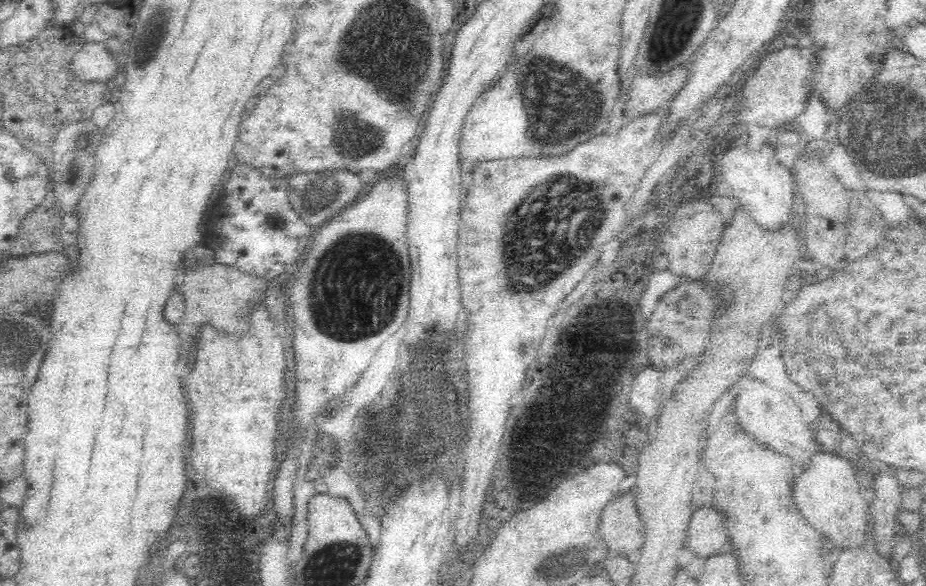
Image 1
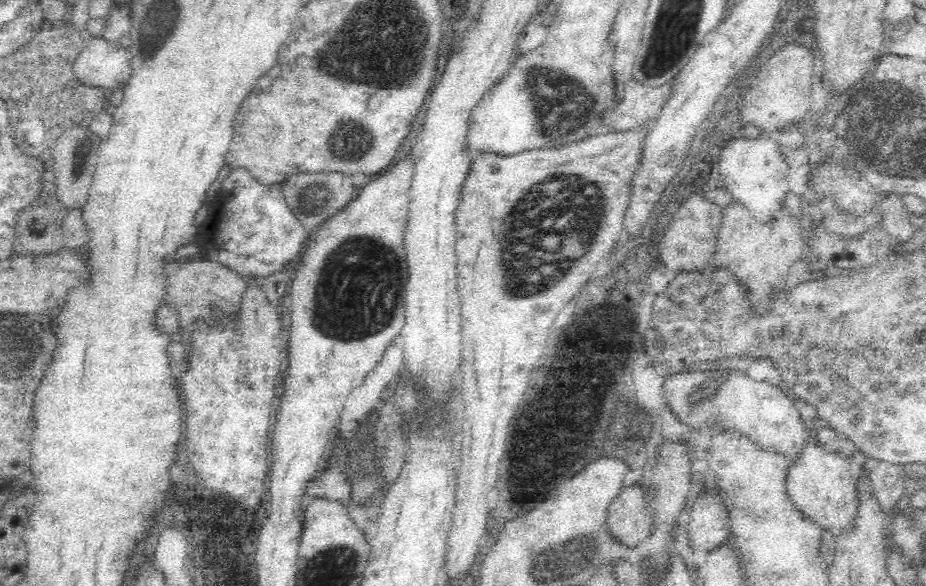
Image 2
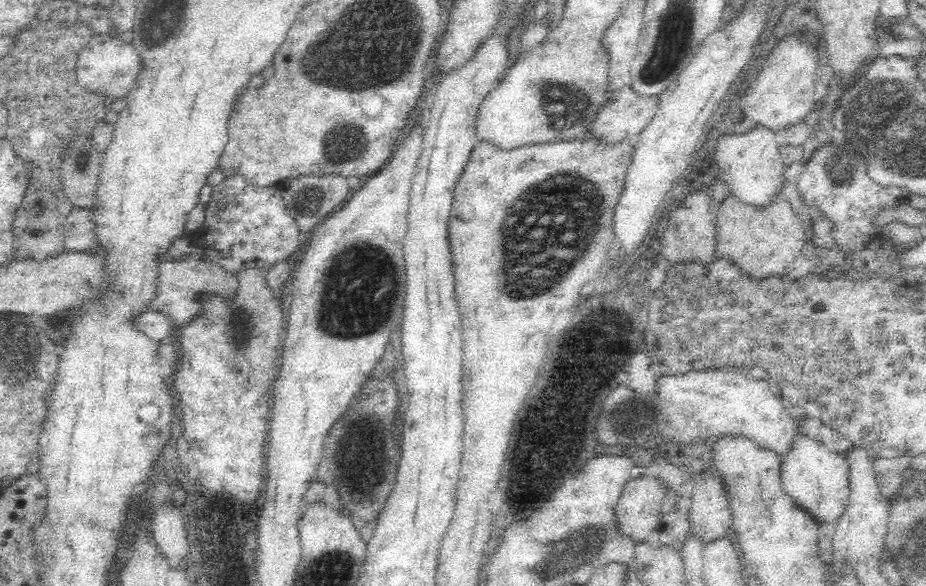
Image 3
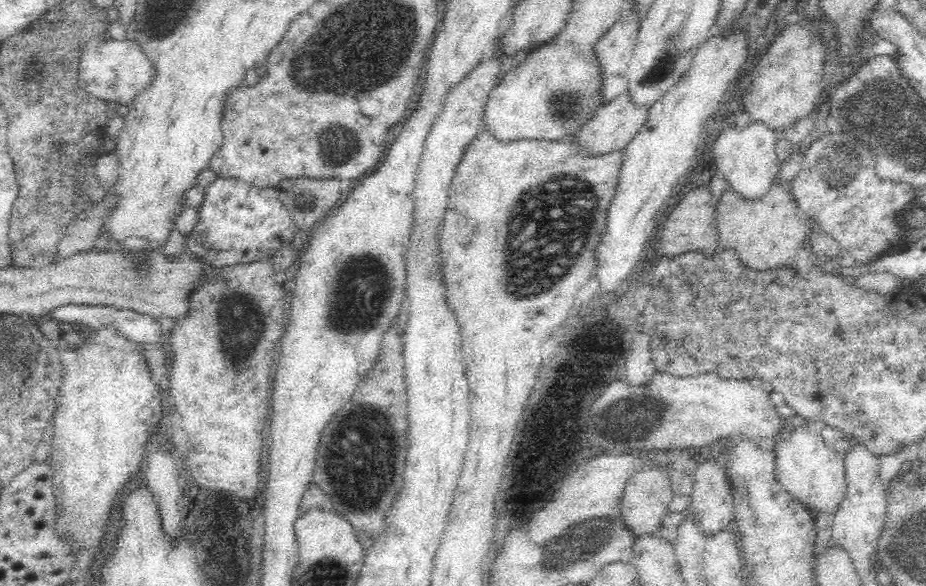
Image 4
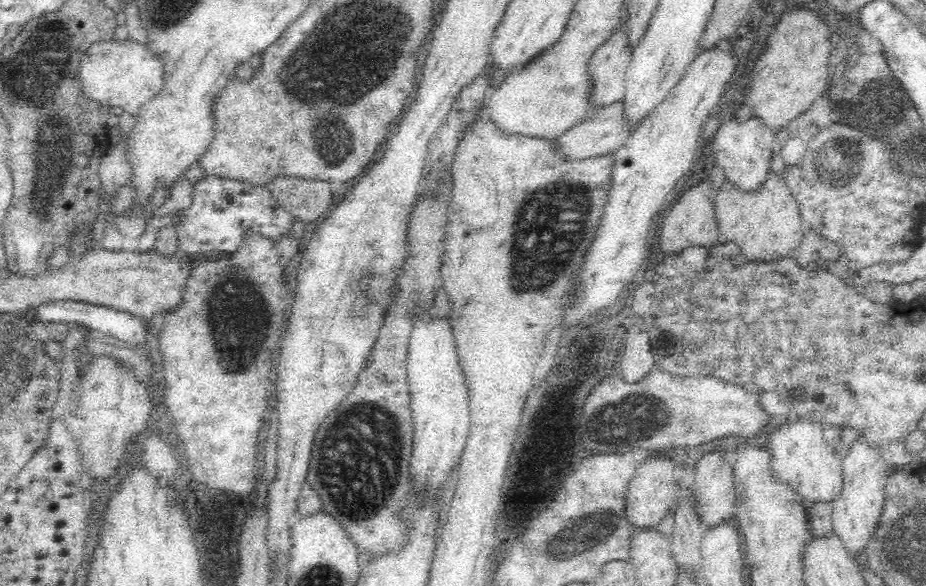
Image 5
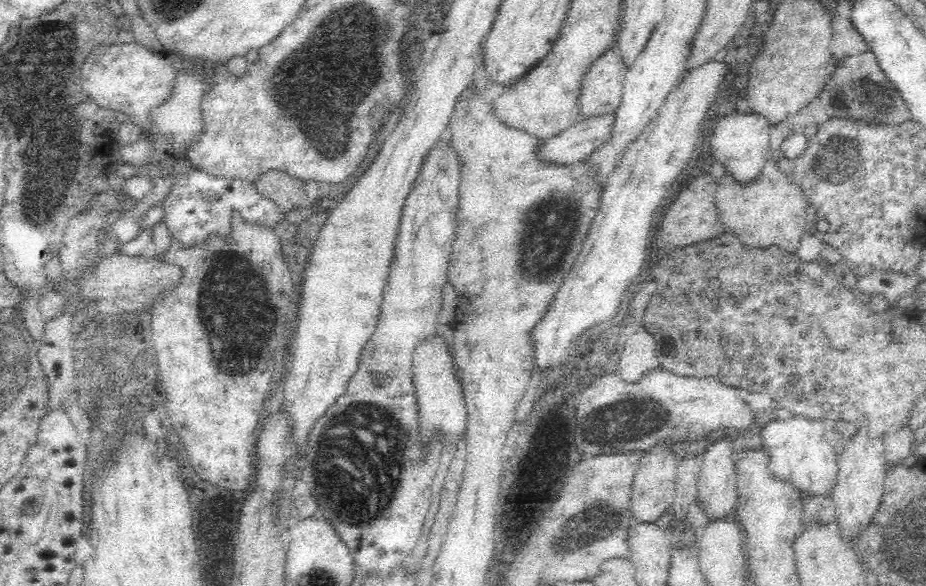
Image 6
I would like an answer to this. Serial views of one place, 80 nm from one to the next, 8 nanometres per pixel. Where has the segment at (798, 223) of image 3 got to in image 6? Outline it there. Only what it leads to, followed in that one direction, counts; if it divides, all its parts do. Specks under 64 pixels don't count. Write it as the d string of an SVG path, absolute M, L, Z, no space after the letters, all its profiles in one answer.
M768 160L759 180L745 187L724 175L717 183L714 197L722 235L732 234L746 249L766 252L780 246L780 250L796 254L804 234L804 200L774 162Z

